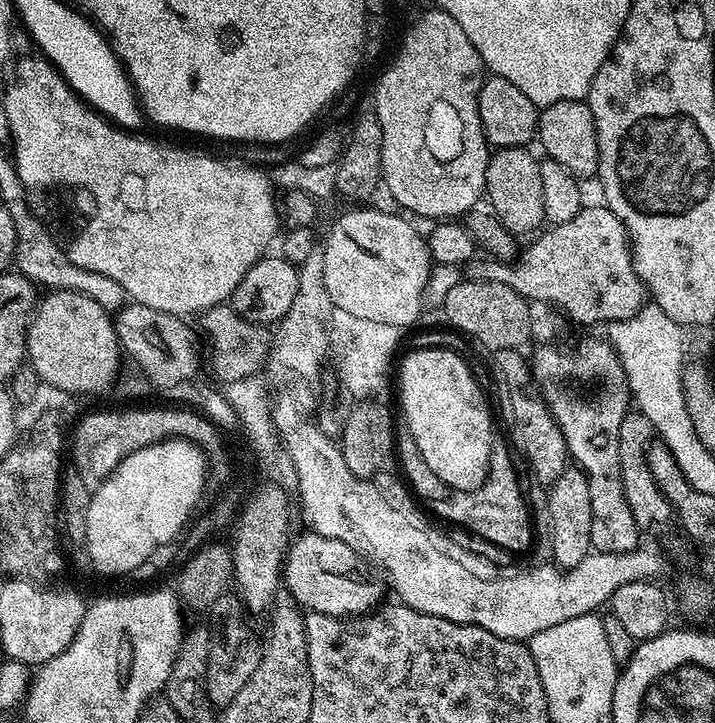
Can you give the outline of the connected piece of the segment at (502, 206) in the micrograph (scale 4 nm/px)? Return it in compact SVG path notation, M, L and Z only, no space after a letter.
M527 147L495 149L488 157L484 183L486 200L492 203L491 211L506 231L517 238L523 238L527 232L535 233L535 228L545 223L540 160L528 151Z

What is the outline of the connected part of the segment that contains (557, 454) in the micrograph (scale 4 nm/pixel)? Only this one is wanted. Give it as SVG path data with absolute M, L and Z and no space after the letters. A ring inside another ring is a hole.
M511 348L498 350L494 353L496 368L500 371L500 380L508 391L508 408L512 411L512 436L511 443L515 451L524 455L530 471L536 475L536 480L543 486L551 486L562 478L562 470L570 466L570 457L566 438L562 438L562 430L558 422L550 414L546 402L542 398L540 389L536 386L536 379L532 376L532 366L523 351ZM520 451L520 452L519 452Z

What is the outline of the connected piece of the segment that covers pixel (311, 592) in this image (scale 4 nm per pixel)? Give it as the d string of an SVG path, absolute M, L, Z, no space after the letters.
M311 530L305 532L305 536L297 540L295 537L289 543L286 553L282 580L288 595L301 609L327 616L359 616L373 611L381 603L380 595L386 588L368 573L369 565L364 557L350 550L346 542L326 538Z

